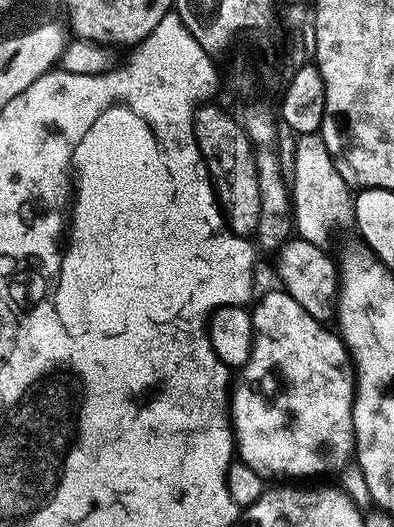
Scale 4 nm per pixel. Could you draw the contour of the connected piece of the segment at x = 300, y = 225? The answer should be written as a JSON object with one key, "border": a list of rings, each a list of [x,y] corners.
{"border":[[[319,133],[302,134],[295,140],[297,141],[296,179],[291,179],[290,182],[291,189],[294,191],[294,226],[314,245],[324,248],[328,246],[328,237],[332,234],[332,225],[335,224],[336,217],[347,206],[349,209],[350,188],[334,168],[330,152]]]}

